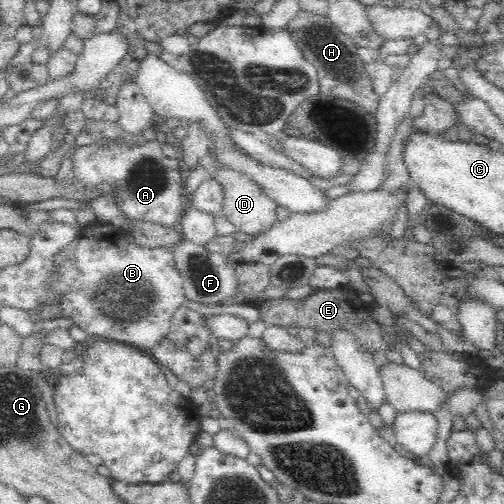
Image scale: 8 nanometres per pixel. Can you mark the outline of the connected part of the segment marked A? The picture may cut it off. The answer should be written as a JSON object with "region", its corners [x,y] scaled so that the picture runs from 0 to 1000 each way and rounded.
{"region":[[[321,274],[290,280],[290,286],[250,294],[228,282],[198,292],[192,282],[153,290],[143,304],[143,337],[137,355],[157,361],[163,387],[175,373],[196,369],[200,381],[185,379],[181,395],[226,387],[234,413],[268,440],[304,440],[337,456],[355,456],[355,446],[375,407],[367,385],[365,357],[353,317],[325,308]]]}

